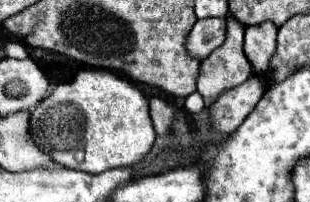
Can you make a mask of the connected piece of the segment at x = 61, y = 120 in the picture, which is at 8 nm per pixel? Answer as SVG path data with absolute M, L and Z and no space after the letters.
M80 70L70 82L59 83L50 98L42 100L30 118L30 132L34 142L48 152L54 162L82 170L88 174L100 174L112 168L130 168L144 160L150 152L156 132L150 120L148 98L128 80L108 70Z

